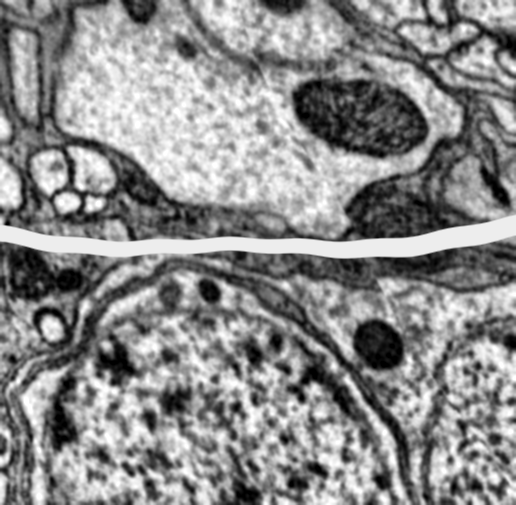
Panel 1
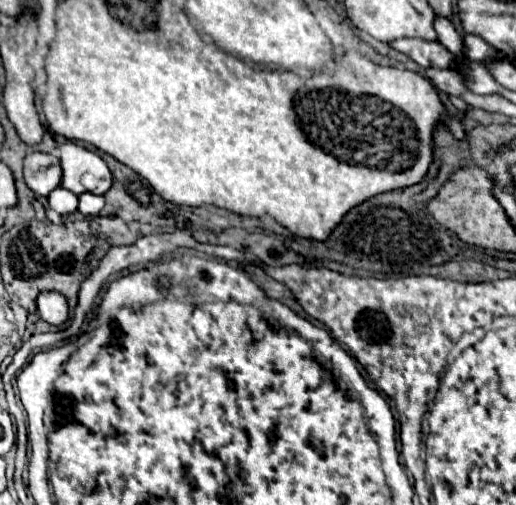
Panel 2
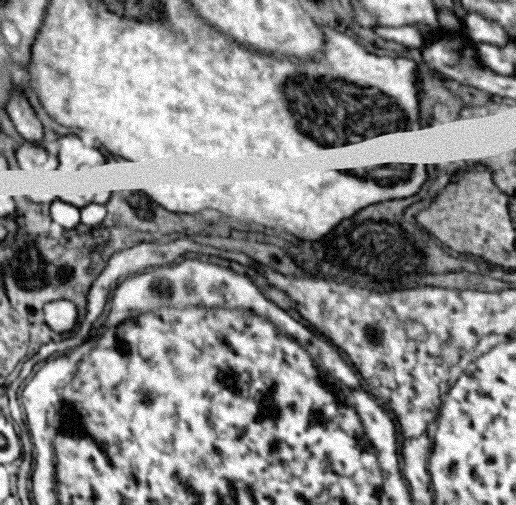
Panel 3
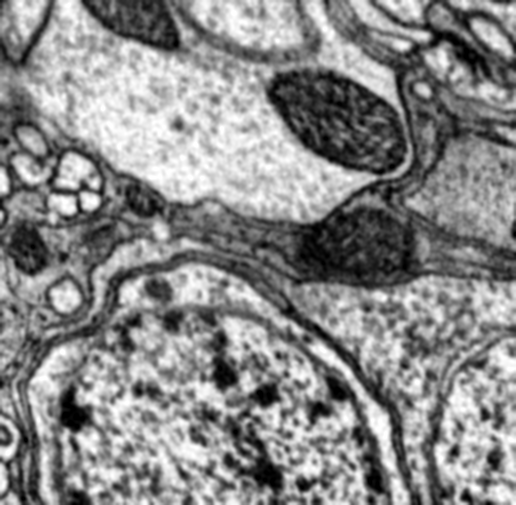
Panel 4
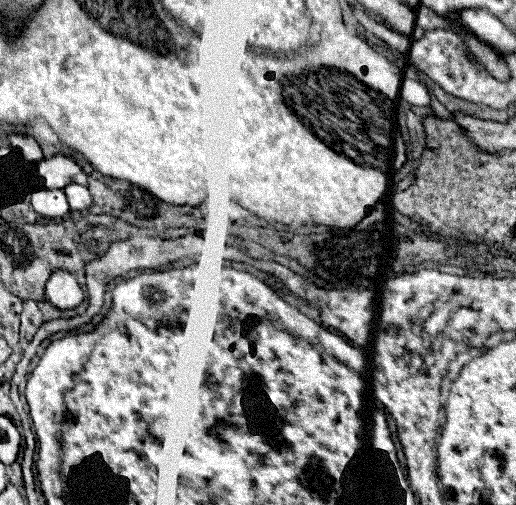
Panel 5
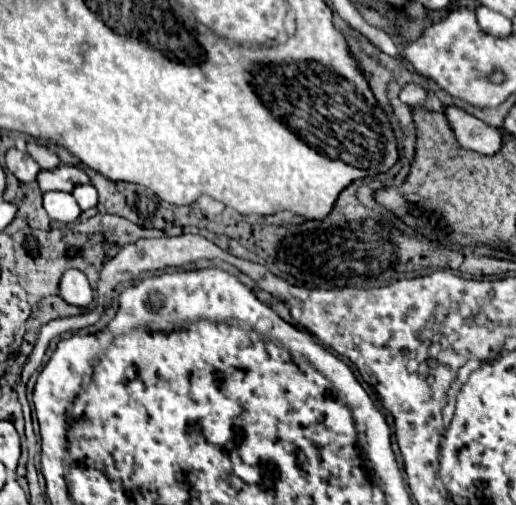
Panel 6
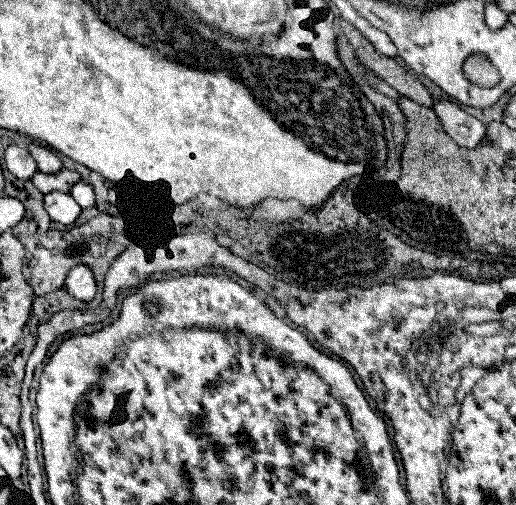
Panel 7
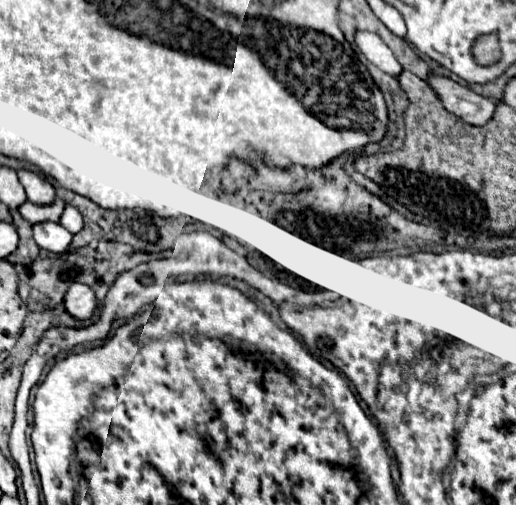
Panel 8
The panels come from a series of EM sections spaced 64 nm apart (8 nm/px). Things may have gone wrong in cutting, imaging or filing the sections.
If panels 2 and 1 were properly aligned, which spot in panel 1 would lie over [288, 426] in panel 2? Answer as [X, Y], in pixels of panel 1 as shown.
[292, 450]

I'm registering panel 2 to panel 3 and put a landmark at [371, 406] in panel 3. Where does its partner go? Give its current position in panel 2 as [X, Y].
[369, 396]

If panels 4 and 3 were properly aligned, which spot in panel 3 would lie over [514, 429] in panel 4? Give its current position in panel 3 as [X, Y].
[515, 442]

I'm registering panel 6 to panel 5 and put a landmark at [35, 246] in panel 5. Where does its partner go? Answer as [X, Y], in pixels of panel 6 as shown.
[47, 248]

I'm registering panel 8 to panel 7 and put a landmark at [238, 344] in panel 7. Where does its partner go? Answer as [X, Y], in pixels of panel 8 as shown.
[236, 346]

